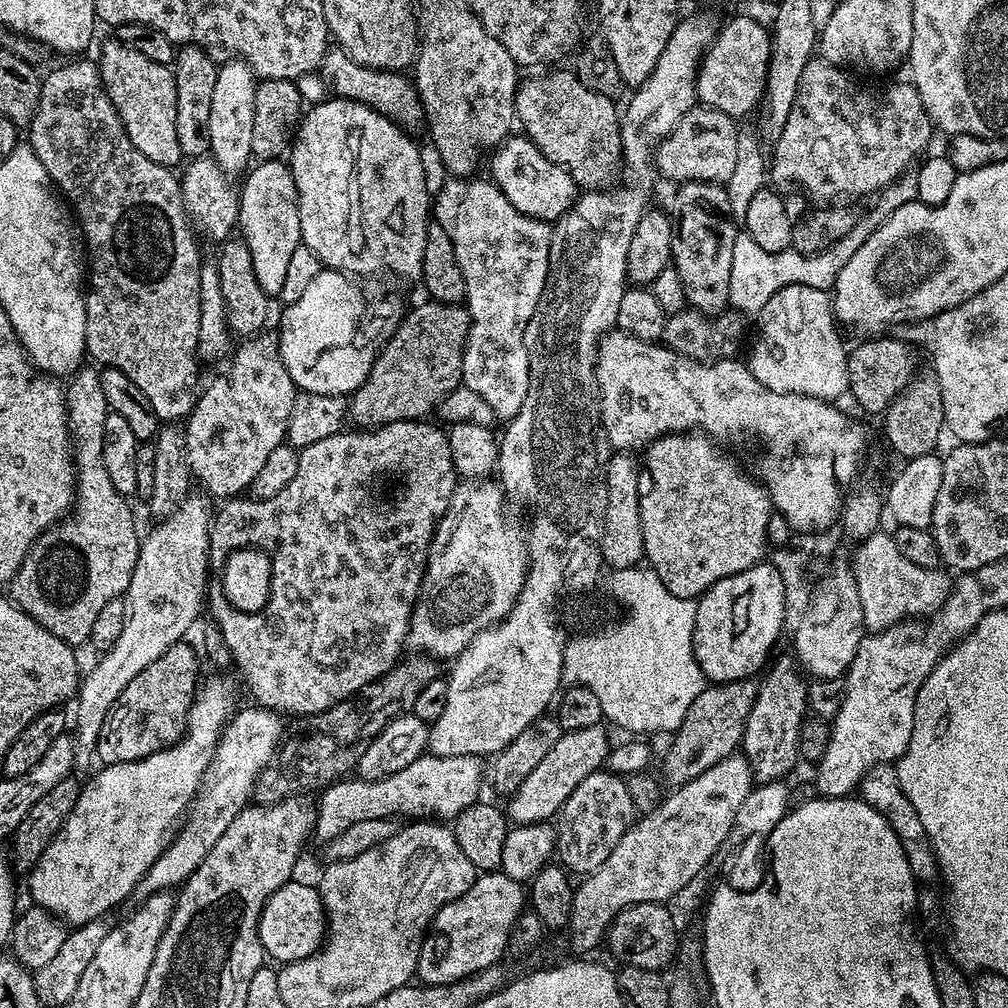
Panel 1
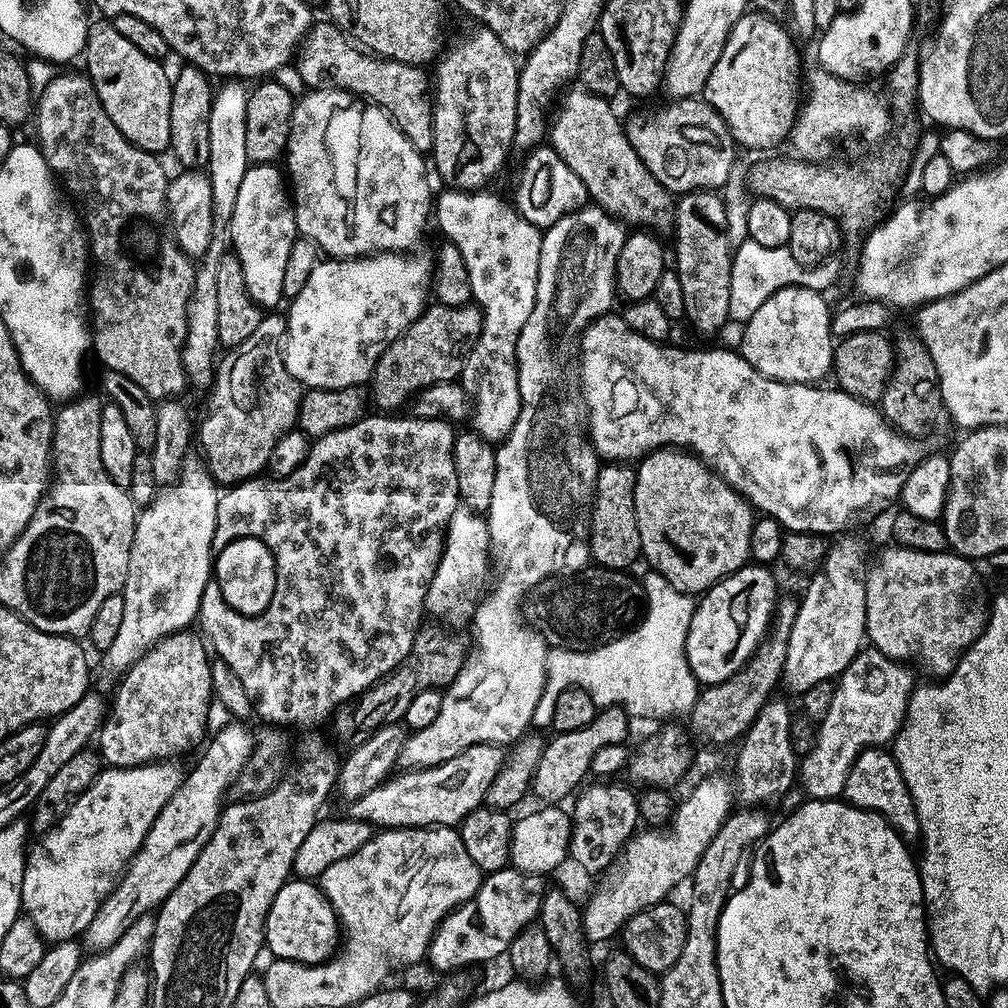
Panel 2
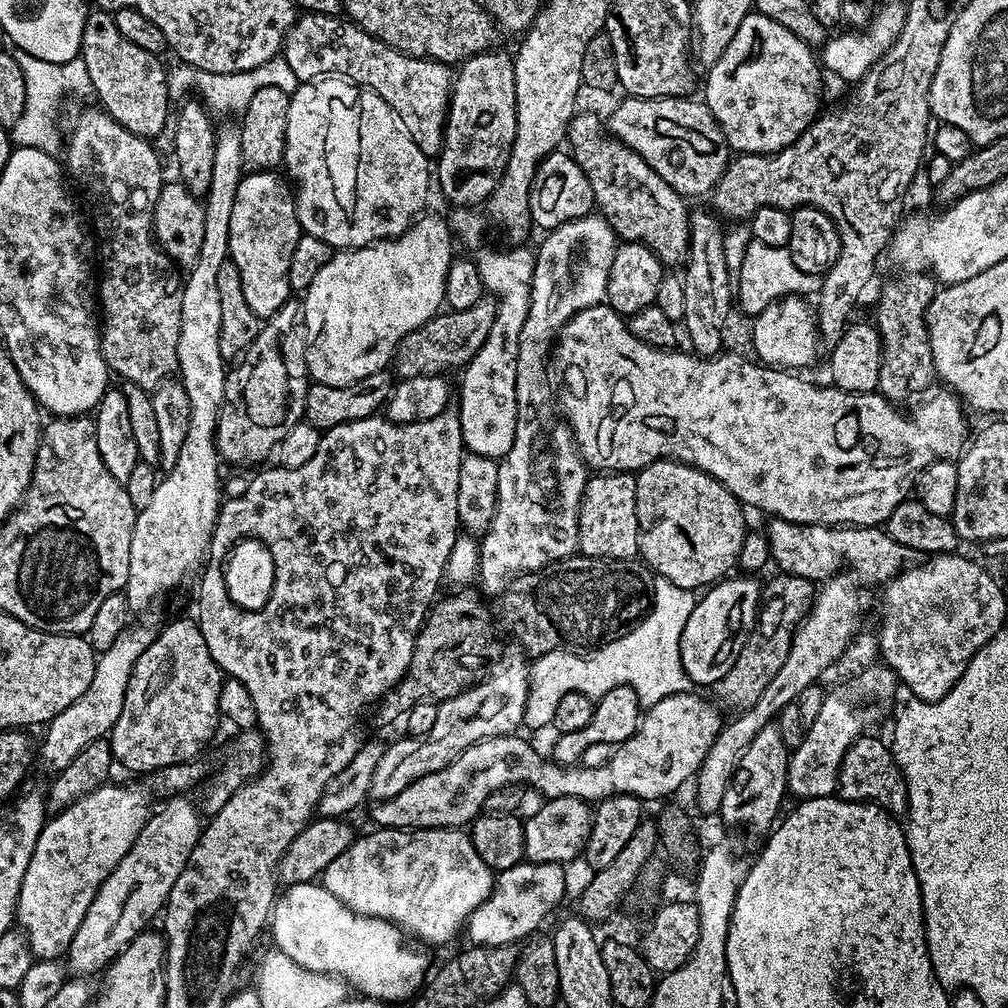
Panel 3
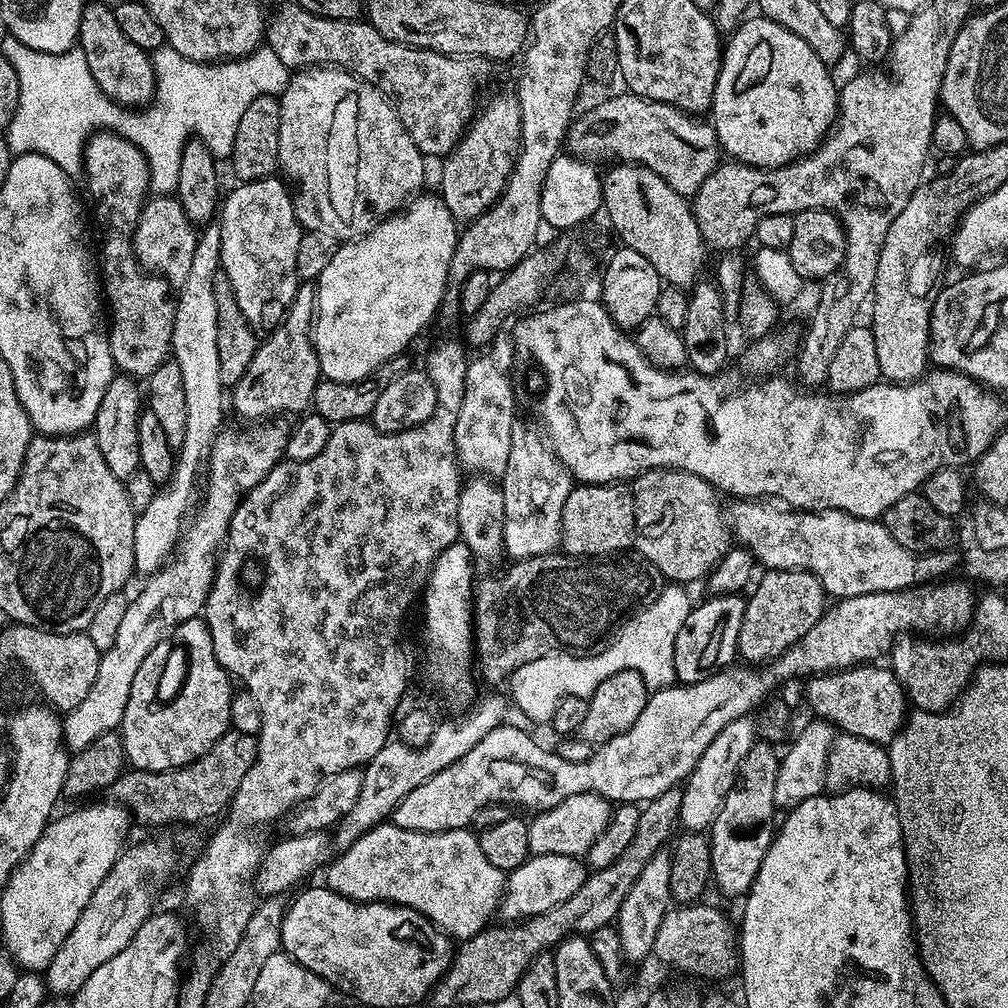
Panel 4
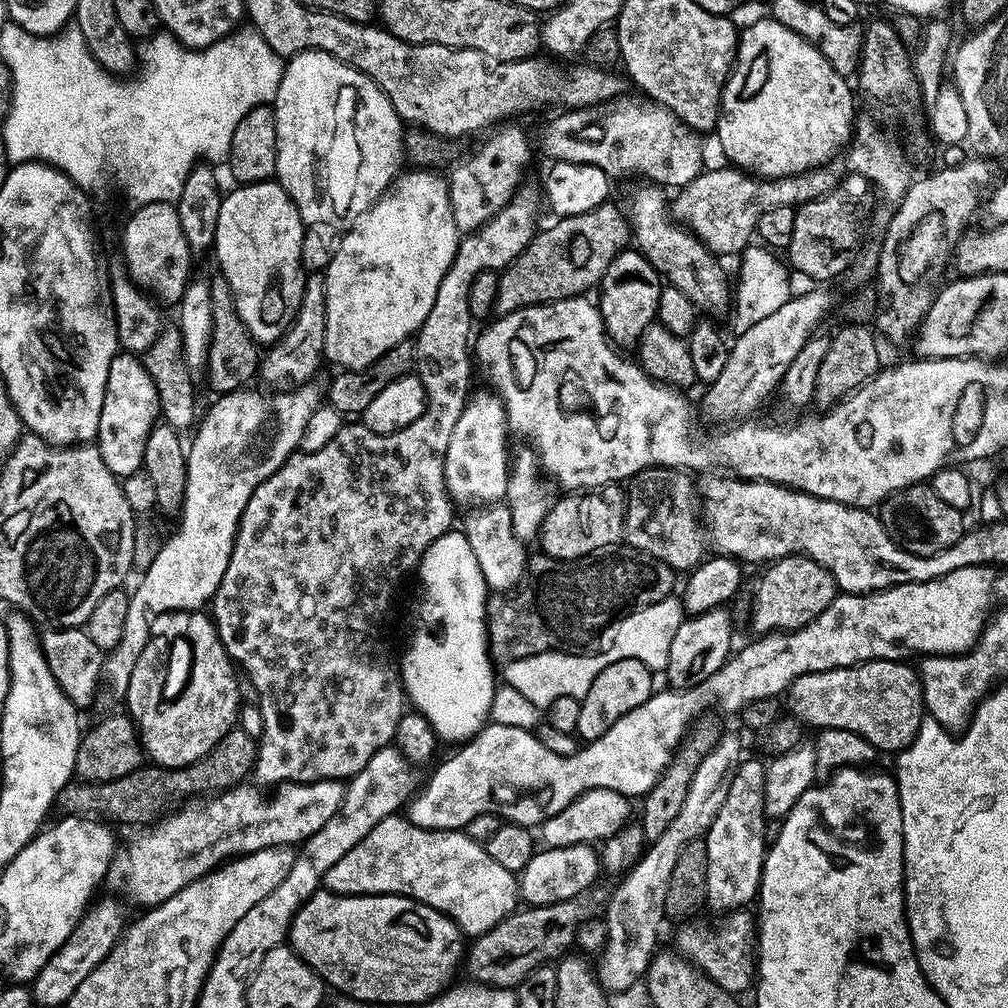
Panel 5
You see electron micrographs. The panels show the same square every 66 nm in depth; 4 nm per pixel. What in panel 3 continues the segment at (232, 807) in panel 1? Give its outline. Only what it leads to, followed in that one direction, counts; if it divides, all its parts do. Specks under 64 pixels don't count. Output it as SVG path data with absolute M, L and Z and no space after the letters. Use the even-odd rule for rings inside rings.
M188 798L165 799L168 801L165 802L164 808L158 809L157 812L155 809L149 815L142 834L138 834L126 858L122 858L122 862L118 862L118 866L108 875L106 882L102 882L94 902L90 902L90 910L86 910L86 918L82 918L82 926L78 926L78 934L70 938L70 946L66 953L66 968L69 973L80 978L91 977L91 972L103 973L124 951L127 944L149 927L148 920L154 919L155 916L157 919L163 913L170 890L174 890L174 882L178 882L178 874L182 874L202 831L201 813L198 808L196 813L195 806L184 799Z

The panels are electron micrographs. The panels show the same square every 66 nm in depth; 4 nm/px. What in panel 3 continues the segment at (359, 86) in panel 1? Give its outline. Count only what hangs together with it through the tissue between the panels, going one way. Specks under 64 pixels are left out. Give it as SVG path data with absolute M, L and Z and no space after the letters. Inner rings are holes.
M304 12L297 15L294 26L284 39L282 55L286 62L290 62L290 70L294 70L297 81L311 82L317 78L331 77L335 73L337 77L359 84L361 88L377 92L392 107L392 113L407 130L414 146L418 146L424 156L439 157L440 147L444 144L444 126L448 118L448 102L454 79L453 69L449 65L440 60L430 60L427 56L410 56L406 52L400 52L378 37L371 36L351 20L339 15L323 16L321 12Z

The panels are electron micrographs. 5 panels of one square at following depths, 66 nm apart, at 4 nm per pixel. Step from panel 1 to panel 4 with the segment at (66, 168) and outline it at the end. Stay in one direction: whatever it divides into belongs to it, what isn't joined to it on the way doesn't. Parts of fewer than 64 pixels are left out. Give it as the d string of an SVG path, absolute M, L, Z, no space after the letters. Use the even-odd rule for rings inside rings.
M101 130L92 133L84 145L82 172L88 175L88 192L96 199L96 220L104 231L102 296L110 313L107 334L112 362L121 373L147 378L169 359L176 313L172 285L164 277L149 272L136 257L132 245L140 209L150 196L152 171L138 146L116 132Z

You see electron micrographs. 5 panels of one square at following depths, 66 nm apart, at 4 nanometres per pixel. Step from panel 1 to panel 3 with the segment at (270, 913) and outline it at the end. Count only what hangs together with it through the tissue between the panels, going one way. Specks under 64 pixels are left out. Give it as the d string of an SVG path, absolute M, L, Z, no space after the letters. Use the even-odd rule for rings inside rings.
M323 883L289 884L277 895L276 903L272 906L270 917L270 932L275 947L288 958L292 958L298 966L306 970L325 972L331 976L341 976L361 996L369 996L372 1000L411 1001L420 991L426 977L429 975L428 956L425 949L411 948L404 944L406 936L396 925L377 916L358 916L350 910L330 890L326 890Z

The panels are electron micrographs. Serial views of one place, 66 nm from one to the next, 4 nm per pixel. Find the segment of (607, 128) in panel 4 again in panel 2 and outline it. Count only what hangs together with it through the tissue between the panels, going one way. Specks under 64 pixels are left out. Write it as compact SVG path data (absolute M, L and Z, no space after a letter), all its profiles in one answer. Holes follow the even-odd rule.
M676 98L649 116L626 120L628 140L650 174L673 194L720 190L732 176L738 145L726 122L704 98Z

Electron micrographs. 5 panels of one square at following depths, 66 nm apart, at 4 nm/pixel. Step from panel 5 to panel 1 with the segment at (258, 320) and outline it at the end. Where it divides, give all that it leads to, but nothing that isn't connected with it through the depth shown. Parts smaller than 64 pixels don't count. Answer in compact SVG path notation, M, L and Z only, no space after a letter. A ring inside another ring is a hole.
M283 159L261 160L255 166L256 169L253 167L243 177L244 185L241 183L238 188L240 193L238 232L250 250L254 274L258 274L258 286L262 286L262 290L269 298L276 298L279 297L286 279L290 258L302 242L300 203L296 197L296 183L292 177L292 169Z

